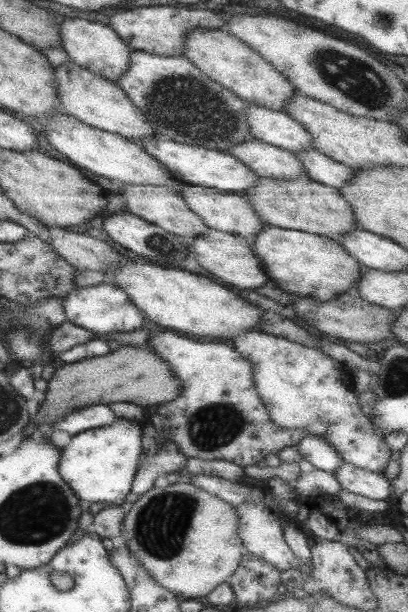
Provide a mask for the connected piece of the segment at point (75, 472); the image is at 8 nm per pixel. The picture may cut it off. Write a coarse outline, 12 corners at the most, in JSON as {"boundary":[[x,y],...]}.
{"boundary":[[122,418],[72,436],[59,473],[83,505],[121,504],[146,447]]}

